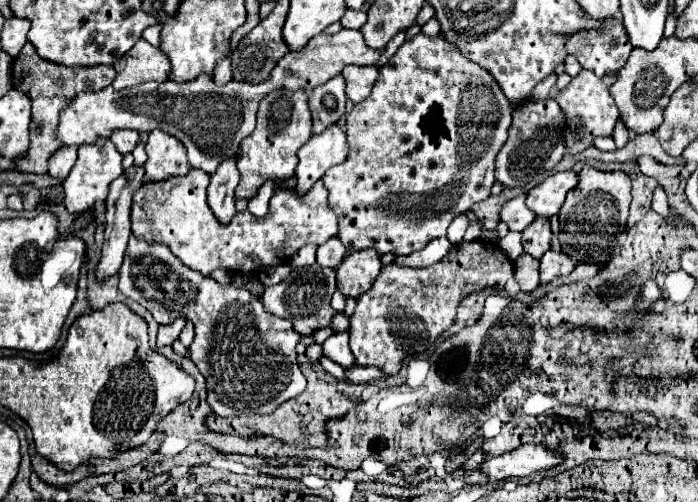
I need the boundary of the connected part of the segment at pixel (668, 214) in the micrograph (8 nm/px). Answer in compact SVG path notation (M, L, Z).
M660 186L654 190L654 200L652 200L652 208L666 220L666 222L672 222L674 220L674 214L664 198L664 190L660 190Z

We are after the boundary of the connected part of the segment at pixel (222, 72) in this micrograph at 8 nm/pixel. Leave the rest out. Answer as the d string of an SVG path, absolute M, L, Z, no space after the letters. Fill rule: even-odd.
M228 56L219 60L213 71L213 80L215 84L217 86L223 86L232 79L232 76L231 58Z

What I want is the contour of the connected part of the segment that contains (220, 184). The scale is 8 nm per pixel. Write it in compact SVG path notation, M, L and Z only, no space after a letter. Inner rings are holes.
M228 160L220 164L220 168L210 176L208 206L220 224L230 224L230 220L236 214L234 190L238 186L238 178L240 176L236 170L236 160Z

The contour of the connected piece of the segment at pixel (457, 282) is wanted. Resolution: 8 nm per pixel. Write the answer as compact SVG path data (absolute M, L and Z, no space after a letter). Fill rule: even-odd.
M460 242L450 256L428 268L396 266L394 262L388 264L380 272L378 282L356 302L356 312L350 324L350 350L356 358L356 364L376 366L386 374L398 374L404 358L426 354L428 348L434 346L434 342L440 338L440 334L456 322L456 308L466 296L482 292L486 288L502 292L512 274L514 262L500 250L500 246L490 246L484 242Z

